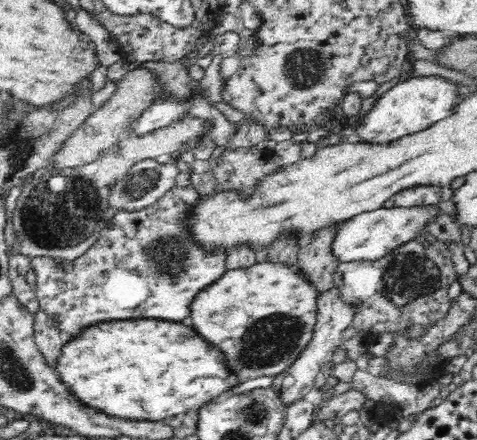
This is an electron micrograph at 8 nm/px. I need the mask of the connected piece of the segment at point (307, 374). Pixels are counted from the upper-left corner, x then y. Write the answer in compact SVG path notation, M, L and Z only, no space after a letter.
M335 284L318 296L317 305L319 305L319 312L317 312L317 326L315 326L313 342L309 342L309 346L301 352L300 357L285 372L279 373L273 382L273 390L287 405L303 399L305 394L311 390L321 366L331 360L334 350L343 342L341 333L352 323L355 314L359 312L359 301L345 301L341 295L341 289Z

